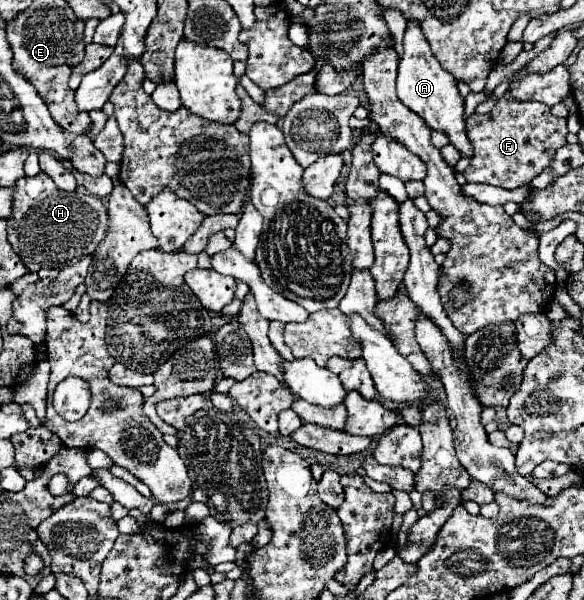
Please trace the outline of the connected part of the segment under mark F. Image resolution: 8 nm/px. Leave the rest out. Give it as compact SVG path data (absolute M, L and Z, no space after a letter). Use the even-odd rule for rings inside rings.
M506 91L494 109L486 115L472 115L466 119L468 139L474 147L470 167L464 171L470 183L488 183L502 189L516 189L528 185L554 159L556 149L566 145L566 119L554 117L548 105L536 101L516 101Z

